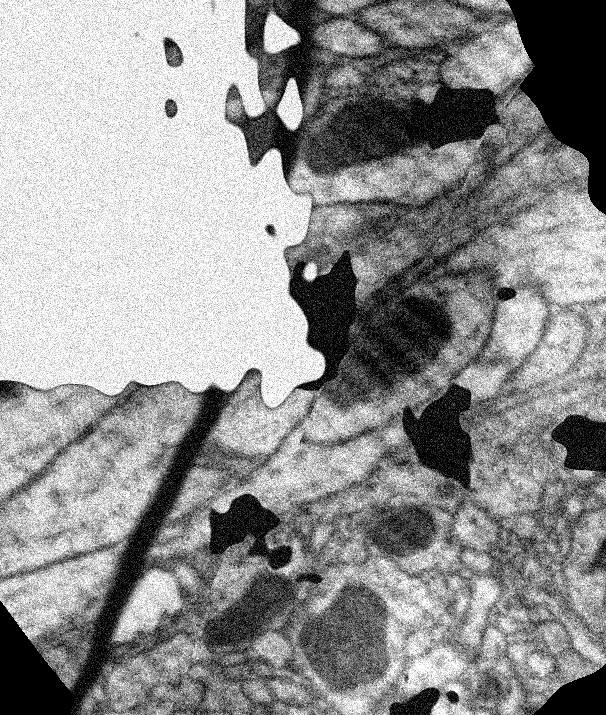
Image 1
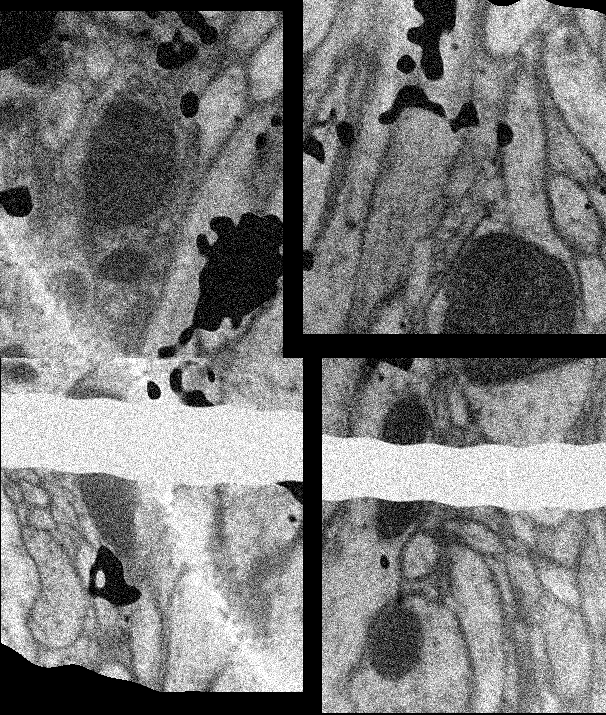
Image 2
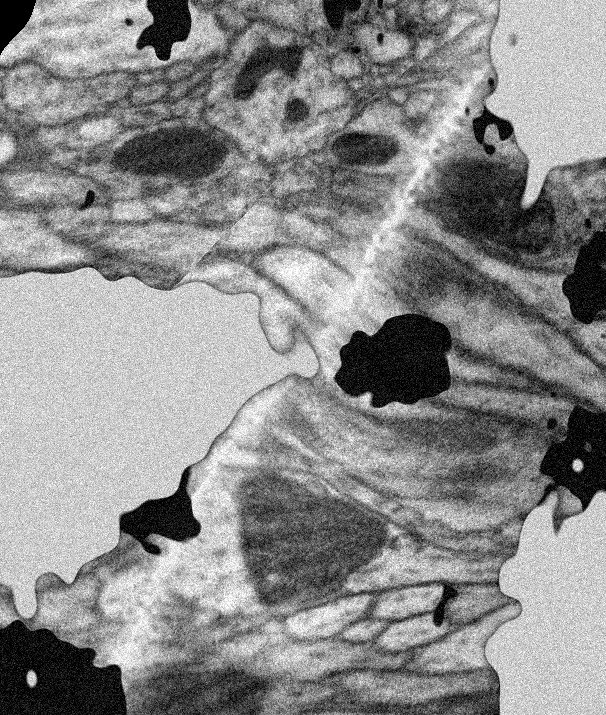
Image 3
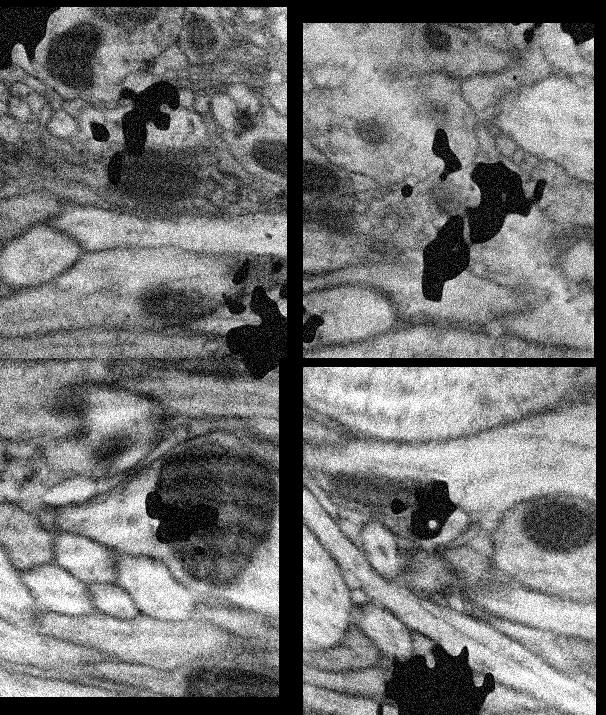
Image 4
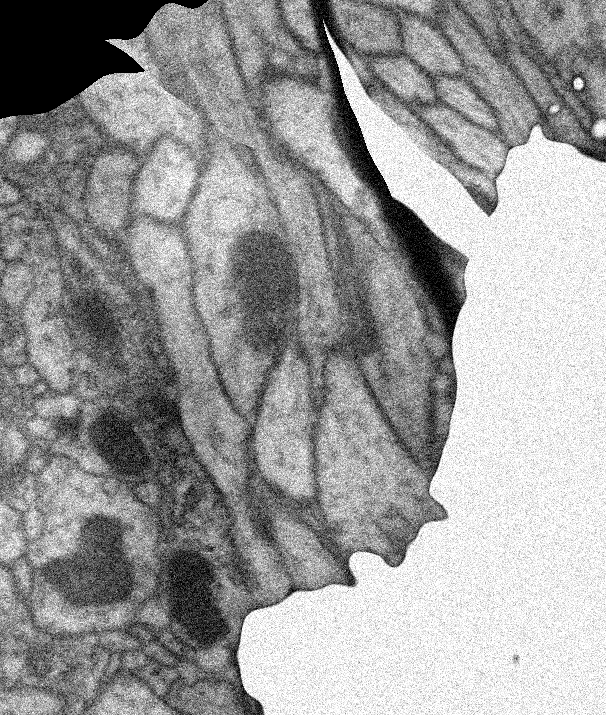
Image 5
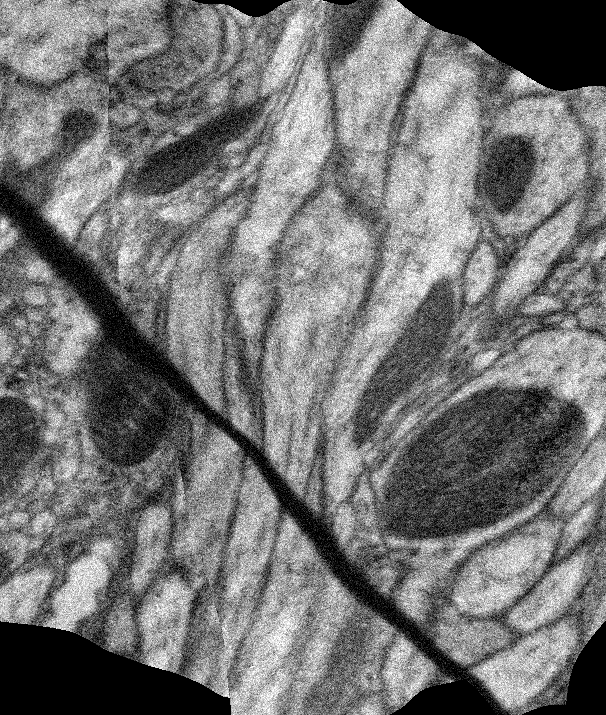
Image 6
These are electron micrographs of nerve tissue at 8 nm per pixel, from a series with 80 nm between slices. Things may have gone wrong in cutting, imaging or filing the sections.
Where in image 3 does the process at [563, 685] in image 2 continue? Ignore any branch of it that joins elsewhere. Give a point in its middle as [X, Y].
[75, 607]

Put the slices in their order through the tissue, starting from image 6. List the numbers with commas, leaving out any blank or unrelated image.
6, 2, 3, 4, 5, 1

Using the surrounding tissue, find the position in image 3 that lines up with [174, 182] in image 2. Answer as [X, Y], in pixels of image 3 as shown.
[485, 242]

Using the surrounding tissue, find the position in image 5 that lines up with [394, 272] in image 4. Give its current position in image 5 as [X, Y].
[258, 491]

